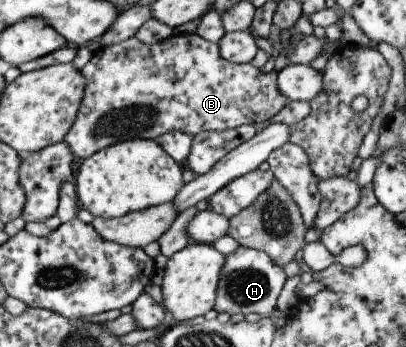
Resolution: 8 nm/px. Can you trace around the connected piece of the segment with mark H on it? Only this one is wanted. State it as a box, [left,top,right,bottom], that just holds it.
[213,246,287,317]

